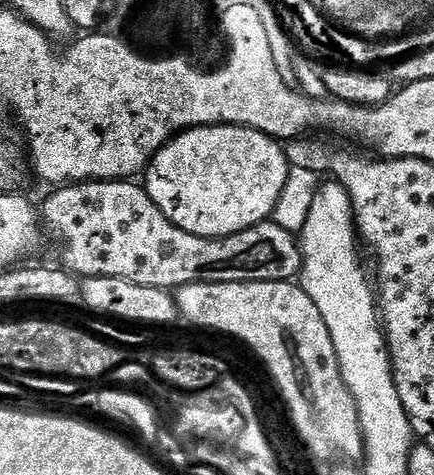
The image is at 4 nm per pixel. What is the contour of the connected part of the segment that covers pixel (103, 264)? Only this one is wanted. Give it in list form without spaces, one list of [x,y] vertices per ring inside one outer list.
[[[91,180],[88,182],[71,182],[69,184],[59,185],[46,199],[43,200],[42,206],[40,202],[40,218],[44,223],[44,230],[47,235],[50,234],[58,241],[58,258],[63,267],[69,270],[71,274],[79,279],[99,278],[100,276],[108,276],[109,278],[119,278],[120,280],[128,280],[132,284],[140,284],[144,288],[160,288],[167,292],[177,291],[180,286],[188,284],[200,284],[201,282],[288,282],[297,279],[302,273],[302,247],[299,239],[294,238],[282,226],[277,226],[274,220],[267,220],[256,224],[252,228],[248,228],[244,232],[236,232],[227,238],[205,238],[204,236],[196,236],[192,232],[184,232],[176,224],[172,224],[172,220],[168,220],[168,216],[164,216],[160,212],[160,208],[156,208],[156,204],[147,196],[145,189],[141,185],[137,186],[134,180],[115,180],[112,182],[100,182]]]

